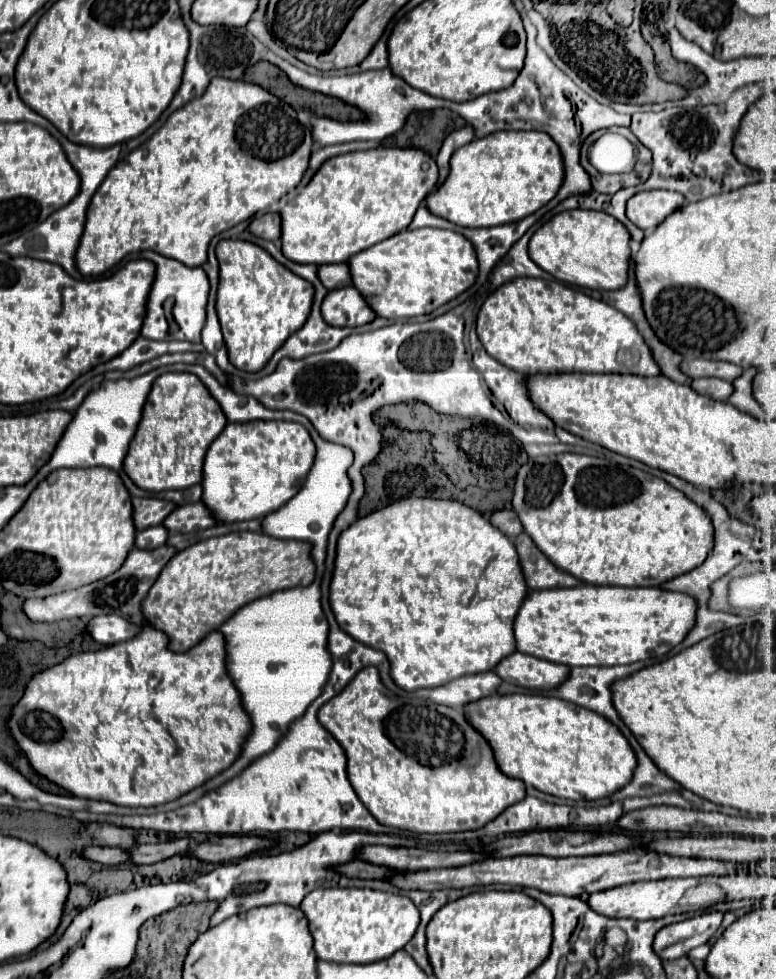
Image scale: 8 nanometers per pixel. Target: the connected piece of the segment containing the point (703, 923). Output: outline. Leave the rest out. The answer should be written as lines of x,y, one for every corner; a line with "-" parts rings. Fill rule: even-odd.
704,913
674,925
668,925
656,933
654,951
662,959
680,959
688,955
694,947
708,943
720,929
724,913

